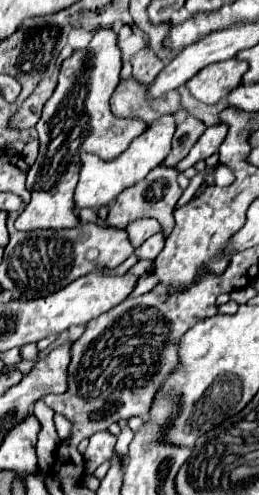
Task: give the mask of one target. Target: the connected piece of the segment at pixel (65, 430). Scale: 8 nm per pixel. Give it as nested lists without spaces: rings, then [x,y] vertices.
[[[55,414],[55,428],[57,428],[57,434],[59,438],[67,438],[69,436],[69,430],[71,430],[71,422],[63,416],[63,414]]]

